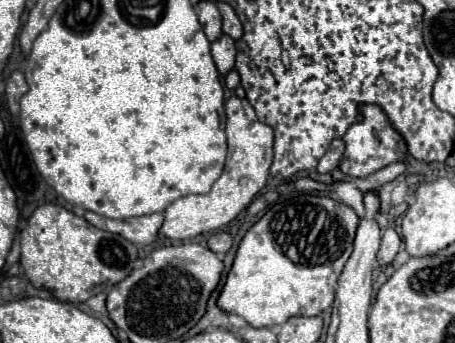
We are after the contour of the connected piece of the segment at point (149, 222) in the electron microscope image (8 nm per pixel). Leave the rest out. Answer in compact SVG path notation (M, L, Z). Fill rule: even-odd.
M91 214L91 218L95 218L95 224L101 226L103 230L121 234L125 240L133 244L151 244L163 224L163 214L147 214L137 218L125 218L125 220L111 220L111 218L101 218L97 214Z

